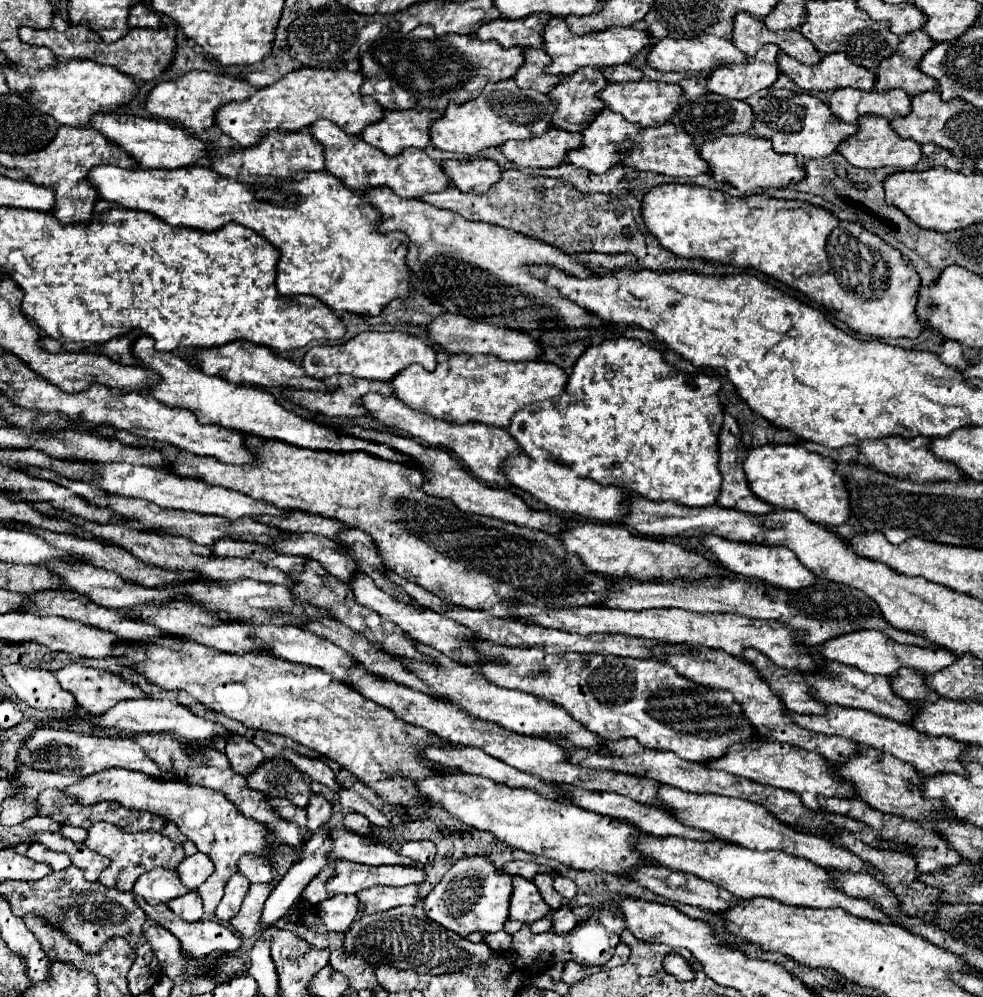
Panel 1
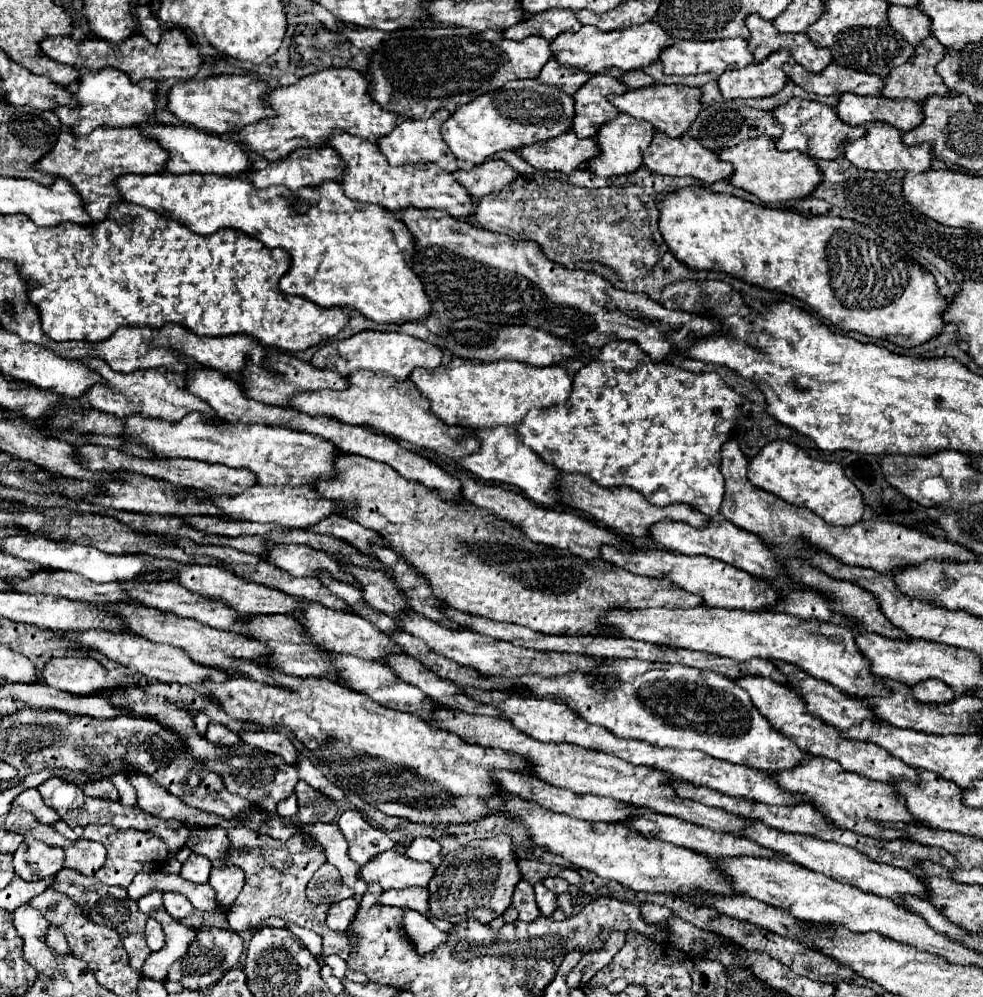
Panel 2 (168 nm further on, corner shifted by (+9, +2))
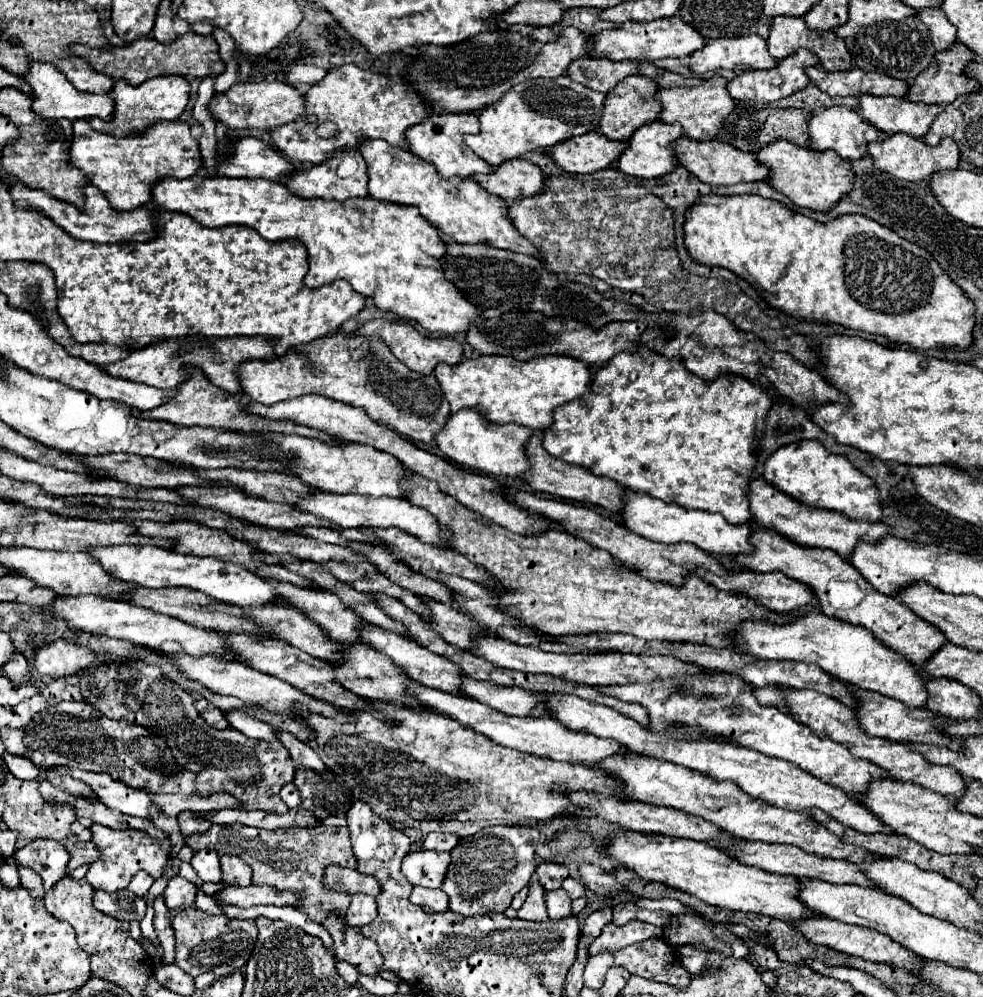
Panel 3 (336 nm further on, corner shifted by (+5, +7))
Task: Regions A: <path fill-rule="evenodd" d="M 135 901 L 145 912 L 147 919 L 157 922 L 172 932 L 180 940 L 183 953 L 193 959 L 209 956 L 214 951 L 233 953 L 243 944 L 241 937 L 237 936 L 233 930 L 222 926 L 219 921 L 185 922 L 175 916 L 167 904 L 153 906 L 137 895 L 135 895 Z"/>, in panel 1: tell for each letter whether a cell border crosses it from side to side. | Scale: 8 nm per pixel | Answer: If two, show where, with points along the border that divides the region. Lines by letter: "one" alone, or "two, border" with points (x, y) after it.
A: one

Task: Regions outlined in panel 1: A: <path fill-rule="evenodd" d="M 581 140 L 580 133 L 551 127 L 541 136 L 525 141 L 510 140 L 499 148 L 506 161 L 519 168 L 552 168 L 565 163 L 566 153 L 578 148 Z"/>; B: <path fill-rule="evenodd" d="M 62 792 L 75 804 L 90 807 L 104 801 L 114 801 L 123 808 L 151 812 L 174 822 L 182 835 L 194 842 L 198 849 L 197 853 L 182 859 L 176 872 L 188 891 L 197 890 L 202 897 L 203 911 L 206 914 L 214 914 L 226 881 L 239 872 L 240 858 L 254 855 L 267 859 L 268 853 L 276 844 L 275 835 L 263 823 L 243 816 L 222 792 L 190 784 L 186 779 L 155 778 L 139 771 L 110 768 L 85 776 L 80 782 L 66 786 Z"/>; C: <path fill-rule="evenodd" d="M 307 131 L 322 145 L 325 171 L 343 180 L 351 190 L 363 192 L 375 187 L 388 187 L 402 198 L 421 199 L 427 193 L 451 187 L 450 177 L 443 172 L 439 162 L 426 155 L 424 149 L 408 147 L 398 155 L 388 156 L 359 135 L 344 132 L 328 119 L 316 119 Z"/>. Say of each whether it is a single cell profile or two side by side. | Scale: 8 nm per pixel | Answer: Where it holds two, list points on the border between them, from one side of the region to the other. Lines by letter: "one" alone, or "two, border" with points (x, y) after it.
A: one
B: two, border (198, 852), (200, 851), (210, 860), (213, 864), (213, 869), (211, 874), (197, 889)
C: one

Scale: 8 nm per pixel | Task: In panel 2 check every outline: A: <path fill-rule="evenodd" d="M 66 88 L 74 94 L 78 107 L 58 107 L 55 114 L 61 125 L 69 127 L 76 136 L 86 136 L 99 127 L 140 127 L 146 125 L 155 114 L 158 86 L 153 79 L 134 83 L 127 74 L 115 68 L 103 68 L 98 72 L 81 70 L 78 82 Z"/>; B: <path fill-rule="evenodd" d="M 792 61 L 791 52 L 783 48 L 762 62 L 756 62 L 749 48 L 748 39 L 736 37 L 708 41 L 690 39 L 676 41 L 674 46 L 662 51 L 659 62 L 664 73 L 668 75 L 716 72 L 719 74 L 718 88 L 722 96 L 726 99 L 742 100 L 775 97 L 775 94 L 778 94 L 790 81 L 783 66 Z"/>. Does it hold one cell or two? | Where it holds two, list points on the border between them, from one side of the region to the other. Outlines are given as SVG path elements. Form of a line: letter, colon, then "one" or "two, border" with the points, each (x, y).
A: one
B: two, border (756, 63), (744, 65), (736, 69), (727, 69), (719, 74)

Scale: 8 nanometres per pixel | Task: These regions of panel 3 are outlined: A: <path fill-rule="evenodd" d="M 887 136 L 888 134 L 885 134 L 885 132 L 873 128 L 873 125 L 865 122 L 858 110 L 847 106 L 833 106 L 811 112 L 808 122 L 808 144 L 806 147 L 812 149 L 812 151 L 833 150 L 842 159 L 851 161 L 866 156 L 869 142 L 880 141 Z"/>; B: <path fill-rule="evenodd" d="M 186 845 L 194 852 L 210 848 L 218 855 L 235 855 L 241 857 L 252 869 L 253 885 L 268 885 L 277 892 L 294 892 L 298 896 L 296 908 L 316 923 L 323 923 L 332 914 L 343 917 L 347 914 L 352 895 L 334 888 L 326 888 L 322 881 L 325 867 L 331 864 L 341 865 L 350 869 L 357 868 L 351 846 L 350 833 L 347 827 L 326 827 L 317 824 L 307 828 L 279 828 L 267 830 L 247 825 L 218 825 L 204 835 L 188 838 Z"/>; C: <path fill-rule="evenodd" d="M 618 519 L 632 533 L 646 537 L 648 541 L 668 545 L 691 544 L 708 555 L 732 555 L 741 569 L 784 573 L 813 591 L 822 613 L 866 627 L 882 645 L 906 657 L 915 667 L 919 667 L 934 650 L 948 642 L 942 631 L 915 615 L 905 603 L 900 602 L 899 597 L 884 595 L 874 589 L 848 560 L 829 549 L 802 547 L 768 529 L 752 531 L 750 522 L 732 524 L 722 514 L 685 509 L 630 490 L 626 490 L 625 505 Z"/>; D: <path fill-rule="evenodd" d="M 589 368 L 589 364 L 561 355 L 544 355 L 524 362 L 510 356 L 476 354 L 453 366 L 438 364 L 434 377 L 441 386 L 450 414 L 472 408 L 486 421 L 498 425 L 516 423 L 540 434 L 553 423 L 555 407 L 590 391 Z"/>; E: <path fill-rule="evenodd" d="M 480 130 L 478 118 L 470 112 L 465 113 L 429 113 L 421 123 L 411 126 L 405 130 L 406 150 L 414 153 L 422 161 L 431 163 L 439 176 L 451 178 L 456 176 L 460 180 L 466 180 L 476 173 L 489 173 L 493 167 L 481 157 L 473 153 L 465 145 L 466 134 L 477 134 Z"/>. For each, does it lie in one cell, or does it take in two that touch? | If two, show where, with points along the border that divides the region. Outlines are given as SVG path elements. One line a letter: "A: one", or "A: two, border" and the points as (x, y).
A: one
B: one
C: two, border (751, 530), (749, 542), (753, 546), (753, 551), (738, 554), (736, 557)
D: one
E: one

